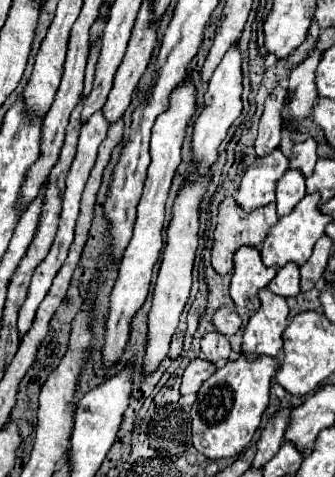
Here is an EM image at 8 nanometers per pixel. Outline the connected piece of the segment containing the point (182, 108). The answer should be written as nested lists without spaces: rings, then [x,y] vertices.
[[[185,79],[171,93],[169,109],[165,113],[161,113],[153,125],[151,165],[147,171],[141,201],[137,205],[137,221],[135,221],[133,237],[123,253],[123,259],[119,265],[119,277],[117,277],[113,293],[111,293],[111,309],[109,309],[109,317],[107,317],[107,333],[105,333],[105,345],[103,345],[103,363],[107,369],[119,361],[119,357],[125,349],[125,343],[129,339],[129,323],[149,293],[151,271],[153,271],[153,265],[157,263],[161,247],[163,247],[165,201],[167,201],[169,187],[173,183],[173,175],[181,163],[181,147],[183,147],[185,135],[187,135],[191,117],[195,113],[195,107],[197,107],[197,89],[191,79]]]

